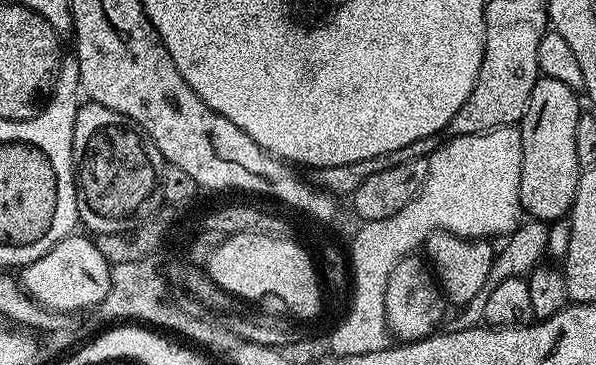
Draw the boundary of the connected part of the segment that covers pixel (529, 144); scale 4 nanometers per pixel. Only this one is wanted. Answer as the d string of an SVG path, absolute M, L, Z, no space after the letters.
M542 77L539 78L537 85L532 89L532 97L528 97L528 109L524 113L522 122L520 124L520 130L522 132L522 164L520 165L520 205L523 212L527 216L530 215L534 219L543 219L543 224L549 225L554 222L555 219L567 218L570 214L570 206L574 204L574 198L576 197L576 189L578 188L578 176L580 174L580 168L578 165L578 158L576 157L576 121L580 114L580 108L578 108L578 98L580 99L579 92L574 91L568 85L562 84L561 81L552 81L551 79Z

